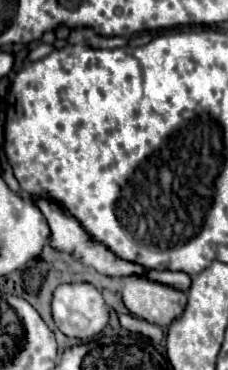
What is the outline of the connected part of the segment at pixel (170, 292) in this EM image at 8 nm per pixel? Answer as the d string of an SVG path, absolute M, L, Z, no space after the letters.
M130 275L122 279L122 301L126 309L160 327L170 325L186 307L186 293L158 281L150 281L142 275Z

